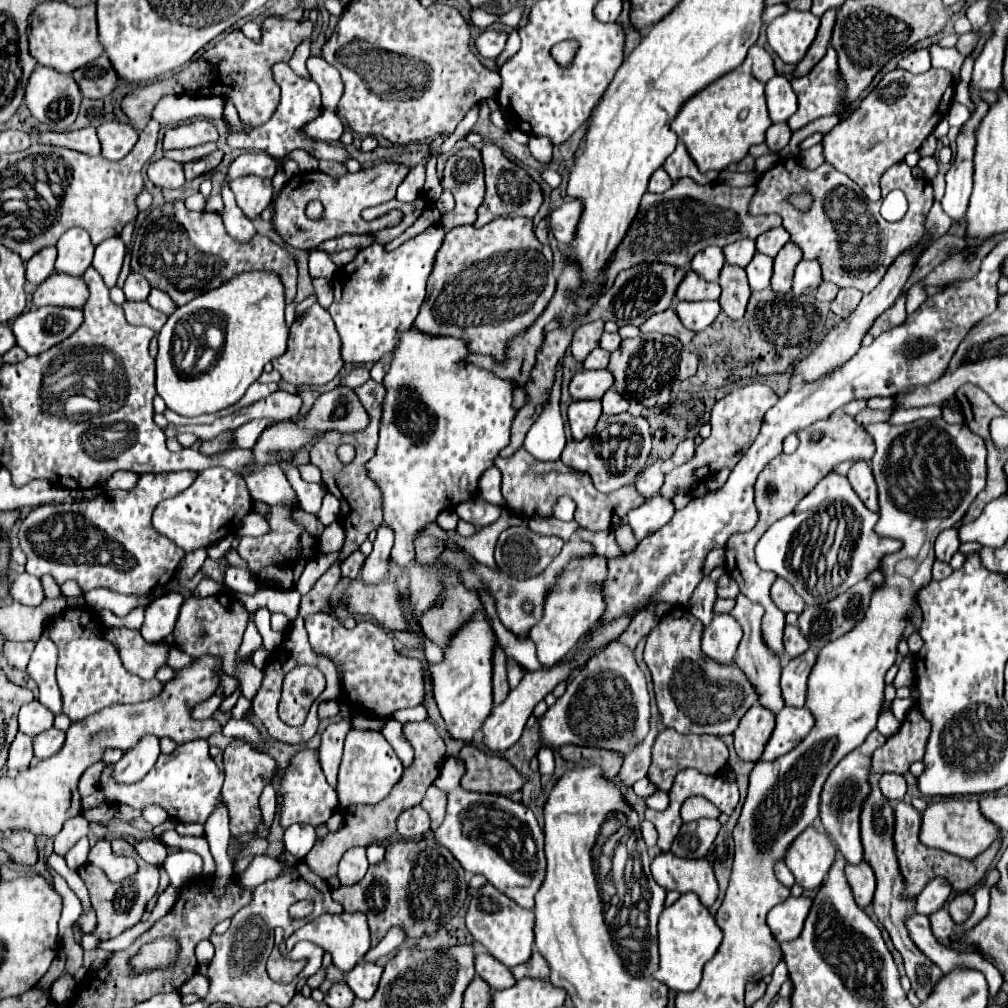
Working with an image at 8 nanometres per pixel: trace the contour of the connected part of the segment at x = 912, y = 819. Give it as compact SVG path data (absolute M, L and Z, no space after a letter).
M900 801L896 807L894 807L894 849L898 851L898 863L900 863L900 871L902 871L902 877L906 879L906 891L902 897L914 897L922 891L922 887L934 879L934 877L944 877L952 883L954 891L968 891L970 887L978 885L982 881L982 877L986 875L992 859L996 857L1000 845L1002 845L1002 839L996 839L988 849L986 853L978 855L976 857L976 863L974 861L966 861L962 857L956 857L956 855L950 855L942 849L930 849L926 845L920 843L918 839L918 831L920 831L920 813L906 801Z

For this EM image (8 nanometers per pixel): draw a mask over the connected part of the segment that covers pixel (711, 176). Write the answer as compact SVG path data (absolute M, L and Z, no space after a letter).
M678 143L678 147L674 149L674 153L666 159L666 163L662 165L666 169L666 173L672 177L672 181L678 181L682 177L690 177L694 179L698 185L706 185L712 183L720 173L718 171L708 171L708 173L700 173L696 163L692 161L692 157L688 155L684 143Z

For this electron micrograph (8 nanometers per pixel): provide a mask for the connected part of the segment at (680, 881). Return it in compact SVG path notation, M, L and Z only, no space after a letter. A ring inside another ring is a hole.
M660 853L652 861L652 877L666 891L696 893L706 907L718 897L718 883L706 859L680 859L672 853Z

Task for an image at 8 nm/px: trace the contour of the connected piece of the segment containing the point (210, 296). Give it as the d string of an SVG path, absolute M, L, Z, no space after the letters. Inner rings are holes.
M250 271L232 277L218 289L198 295L190 303L178 307L158 335L156 387L166 407L184 417L218 413L234 405L246 389L262 375L266 363L286 351L288 325L284 319L286 295L284 283L274 271ZM224 323L224 345L210 369L196 377L192 369L182 369L182 357L196 357L206 351L206 329Z

